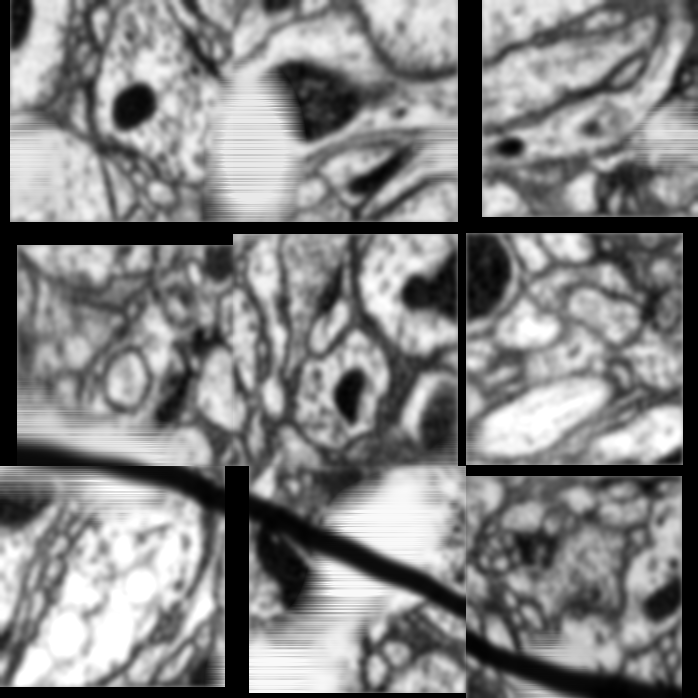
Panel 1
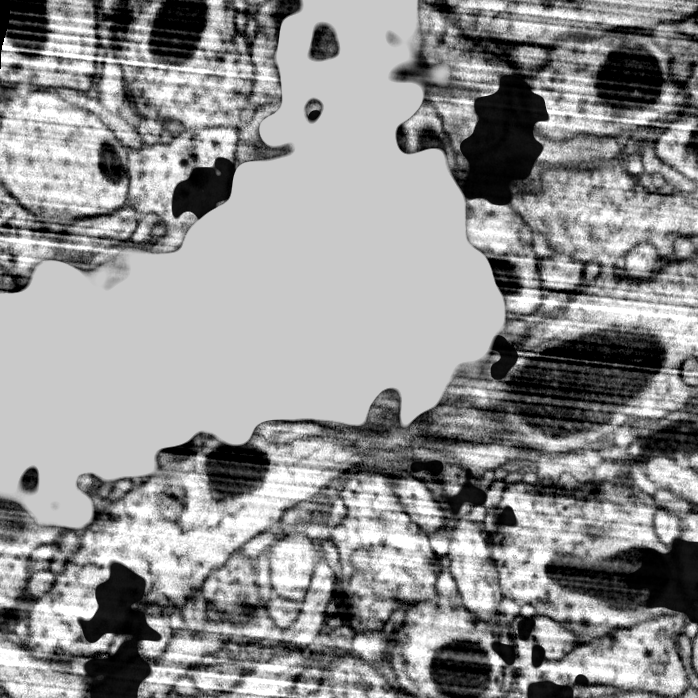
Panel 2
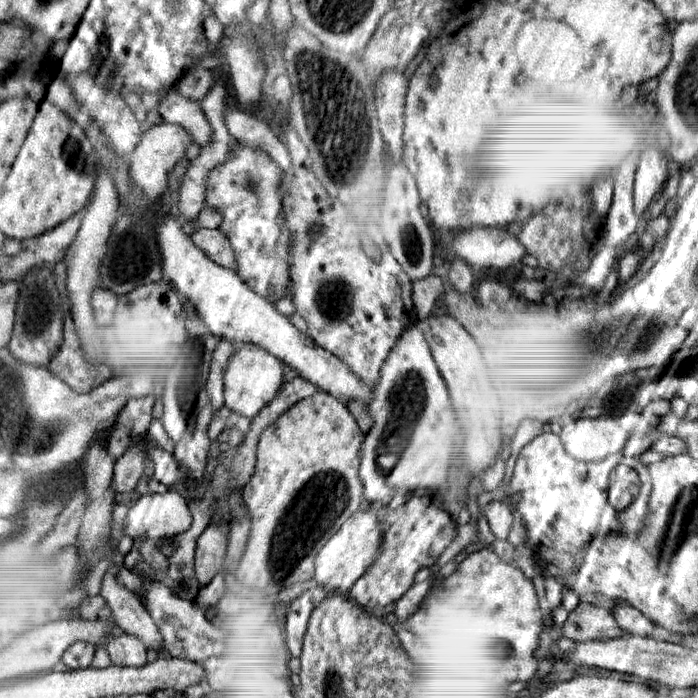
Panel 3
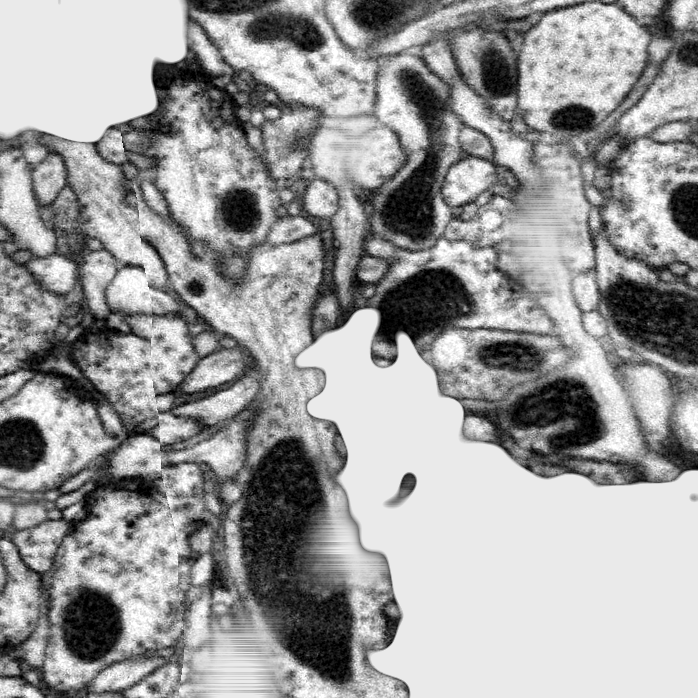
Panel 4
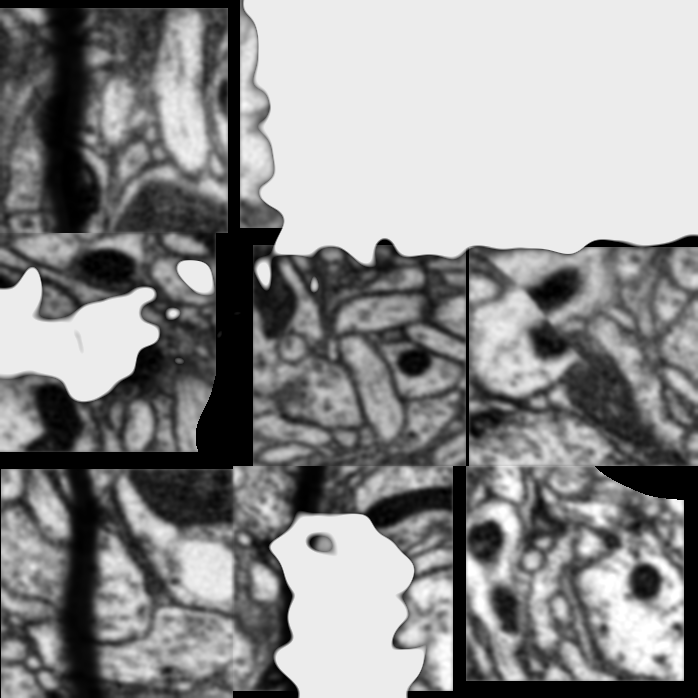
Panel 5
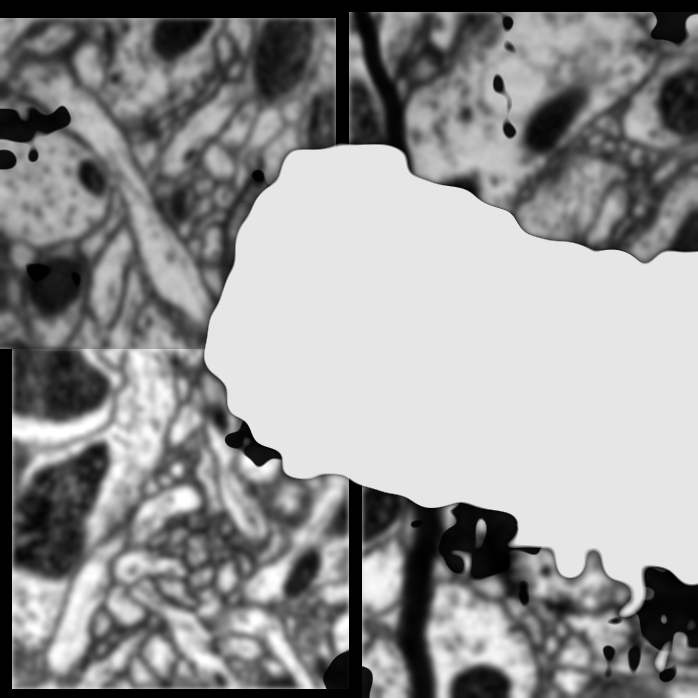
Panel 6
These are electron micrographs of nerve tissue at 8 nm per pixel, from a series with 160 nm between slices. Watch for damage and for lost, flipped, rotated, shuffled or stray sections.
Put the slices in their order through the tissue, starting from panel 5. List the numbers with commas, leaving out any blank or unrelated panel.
5, 1, 2, 4, 6, 3

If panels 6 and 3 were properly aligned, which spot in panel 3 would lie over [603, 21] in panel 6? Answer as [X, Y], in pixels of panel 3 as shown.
[624, 3]

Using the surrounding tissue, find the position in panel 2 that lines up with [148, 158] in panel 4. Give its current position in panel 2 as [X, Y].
[196, 568]

